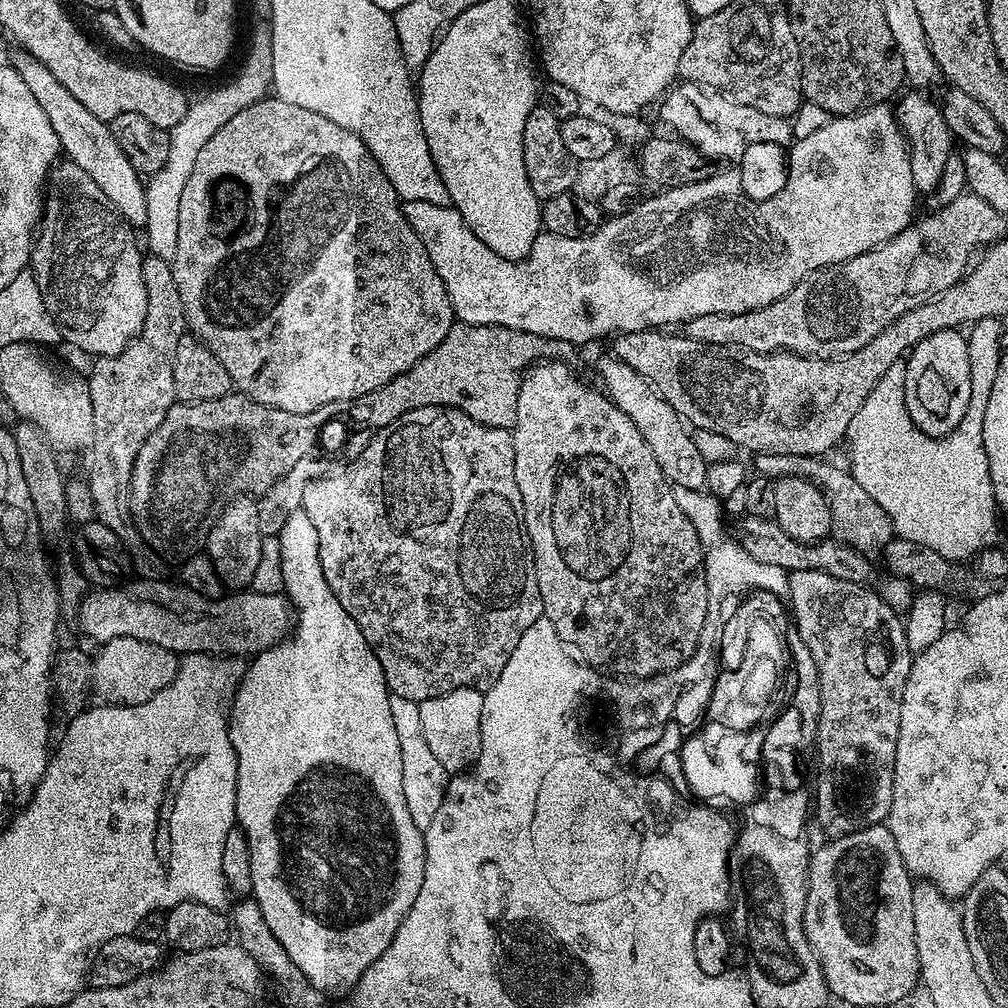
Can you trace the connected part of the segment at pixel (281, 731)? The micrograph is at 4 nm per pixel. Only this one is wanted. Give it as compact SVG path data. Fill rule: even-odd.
M297 510L286 518L286 526L282 526L278 539L282 554L282 592L295 609L294 627L287 638L265 652L256 653L247 661L248 669L243 669L240 683L232 696L232 707L228 710L228 737L236 755L236 824L248 842L252 883L250 896L258 902L258 910L262 910L262 918L266 920L270 934L274 934L274 938L282 944L282 950L290 956L290 962L306 974L315 988L322 990L329 998L344 998L355 988L366 970L382 958L382 950L394 942L394 934L398 934L402 918L406 918L410 906L414 906L414 898L418 898L418 890L422 890L426 870L424 834L421 828L414 826L414 818L410 818L410 809L406 807L406 794L402 794L402 746L398 746L398 730L394 730L394 714L390 714L390 693L382 674L382 662L378 662L374 650L370 650L370 642L362 638L358 622L342 610L342 602L338 602L334 590L327 585L318 558L318 536L303 510Z

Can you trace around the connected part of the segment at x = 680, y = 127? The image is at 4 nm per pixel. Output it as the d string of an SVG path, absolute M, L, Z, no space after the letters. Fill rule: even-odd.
M687 82L677 83L668 89L659 101L660 120L668 128L673 128L675 135L692 144L700 152L701 157L713 156L716 160L732 160L739 158L751 143L772 142L782 147L789 147L794 140L791 121L787 117L764 114L762 110L754 110L754 106L746 106L738 100L719 90L705 90L701 85Z

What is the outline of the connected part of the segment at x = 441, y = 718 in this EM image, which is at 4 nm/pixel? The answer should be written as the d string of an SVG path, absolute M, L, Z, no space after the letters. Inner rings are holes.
M459 688L450 690L438 698L419 701L422 734L426 738L426 746L430 746L430 751L450 774L459 774L471 768L480 756L483 701L484 692L478 688Z

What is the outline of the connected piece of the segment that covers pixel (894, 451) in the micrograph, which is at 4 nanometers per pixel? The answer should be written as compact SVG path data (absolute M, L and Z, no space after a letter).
M999 319L977 320L967 333L972 367L970 406L966 406L962 422L958 422L958 426L949 436L928 436L918 430L918 426L914 426L904 401L906 370L900 364L895 364L890 366L890 370L886 370L886 374L882 374L882 378L878 378L878 383L874 385L874 390L870 390L866 402L862 402L858 414L850 418L846 437L847 467L867 494L886 510L890 522L893 523L895 535L901 540L918 542L918 546L926 546L934 550L934 554L942 554L942 558L953 562L970 559L975 552L990 547L996 540L998 509L990 482L990 462L986 458L982 426L986 418L986 402L990 402L990 390L994 390L994 378L998 378L1002 355L1000 324Z

